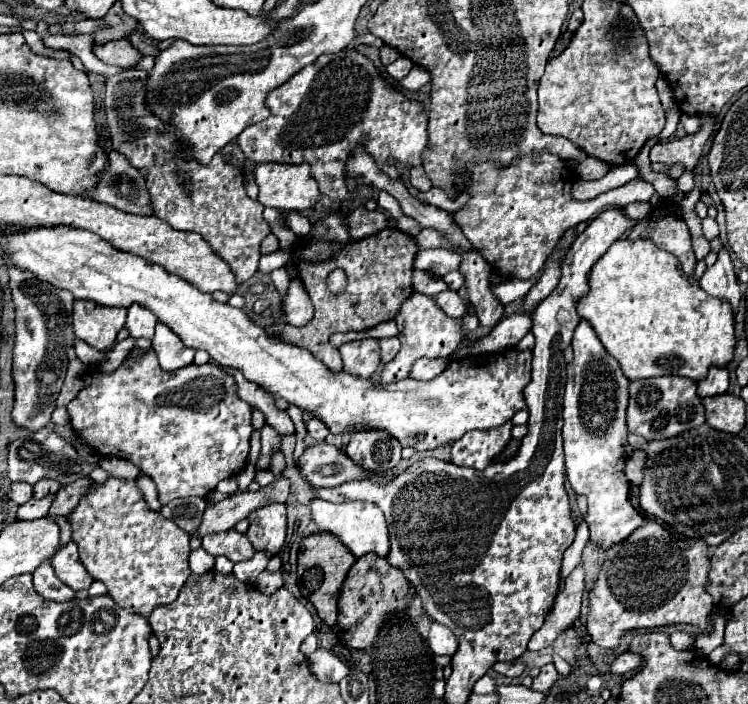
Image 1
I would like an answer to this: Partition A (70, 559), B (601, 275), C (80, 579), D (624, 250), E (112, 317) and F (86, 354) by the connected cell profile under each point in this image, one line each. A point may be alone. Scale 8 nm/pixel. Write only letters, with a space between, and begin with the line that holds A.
A C
B D
E
F

